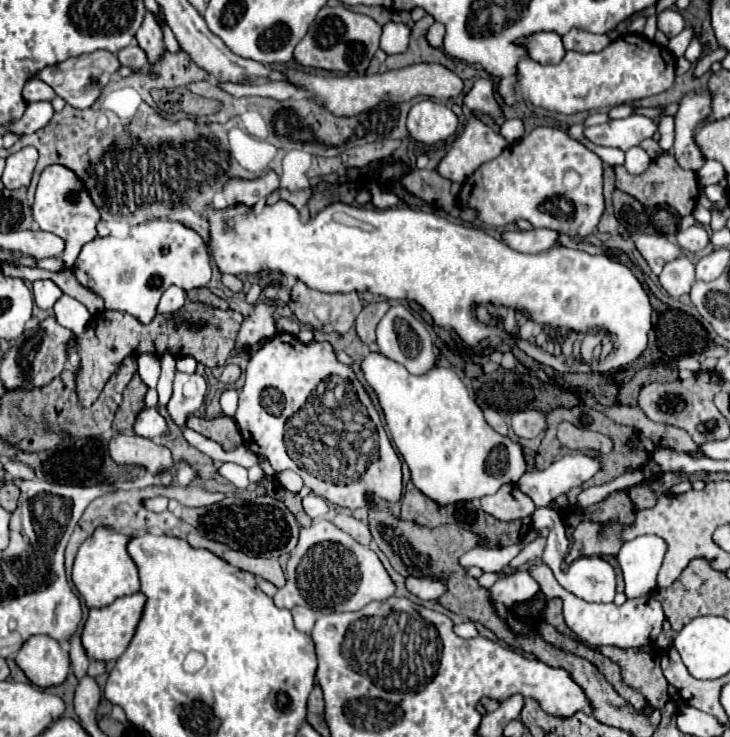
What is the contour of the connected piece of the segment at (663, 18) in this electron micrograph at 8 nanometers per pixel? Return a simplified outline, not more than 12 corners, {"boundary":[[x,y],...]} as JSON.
{"boundary":[[677,10],[657,14],[657,28],[673,38],[685,28]]}

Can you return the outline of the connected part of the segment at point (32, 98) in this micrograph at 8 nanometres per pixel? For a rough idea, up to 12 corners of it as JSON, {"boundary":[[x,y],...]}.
{"boundary":[[37,78],[23,86],[27,104],[53,100],[55,92]]}

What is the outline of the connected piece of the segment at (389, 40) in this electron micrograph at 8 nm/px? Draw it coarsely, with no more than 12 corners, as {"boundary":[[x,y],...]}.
{"boundary":[[389,22],[383,26],[381,48],[387,54],[405,52],[411,28]]}

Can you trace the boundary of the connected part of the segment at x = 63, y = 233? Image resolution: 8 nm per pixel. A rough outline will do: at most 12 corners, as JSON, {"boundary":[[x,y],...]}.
{"boundary":[[61,164],[43,170],[33,218],[63,238],[73,268],[97,238],[99,210],[81,180]]}

